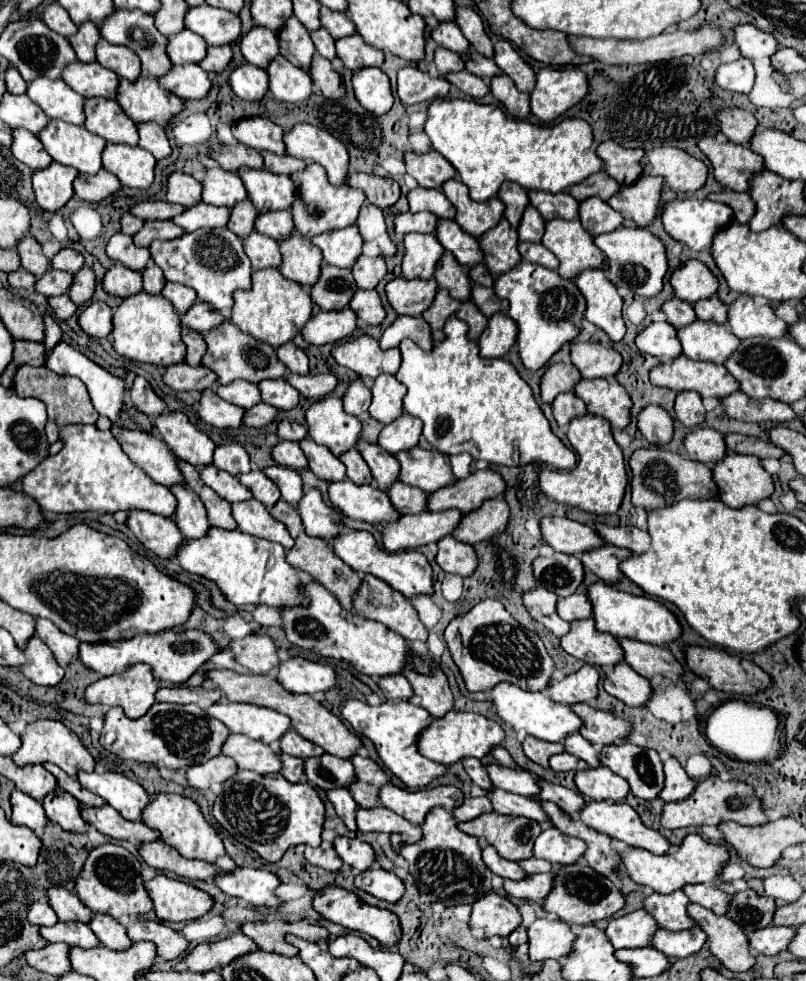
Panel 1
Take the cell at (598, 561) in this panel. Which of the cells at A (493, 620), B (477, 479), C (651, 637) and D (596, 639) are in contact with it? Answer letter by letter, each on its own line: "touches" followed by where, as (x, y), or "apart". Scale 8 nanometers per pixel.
A: apart
B: apart
C: touches (606, 582)
D: apart

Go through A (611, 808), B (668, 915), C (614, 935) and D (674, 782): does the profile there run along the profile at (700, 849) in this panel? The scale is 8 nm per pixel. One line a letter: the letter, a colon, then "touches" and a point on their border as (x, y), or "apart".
A: touches (649, 851)
B: touches (665, 894)
C: apart
D: apart

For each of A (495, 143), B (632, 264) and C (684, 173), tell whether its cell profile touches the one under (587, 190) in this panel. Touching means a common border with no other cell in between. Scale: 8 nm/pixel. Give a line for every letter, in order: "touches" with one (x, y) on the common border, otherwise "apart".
A: touches (584, 179)
B: apart
C: apart

